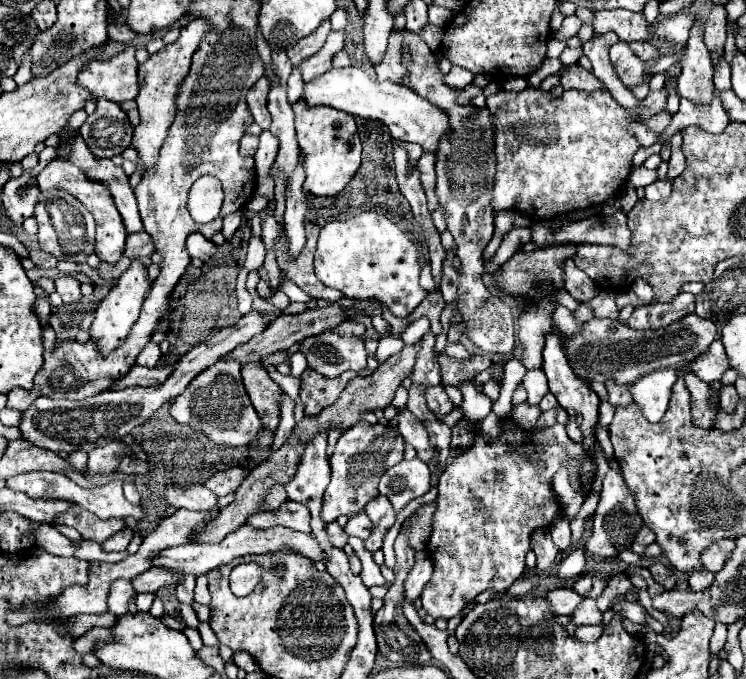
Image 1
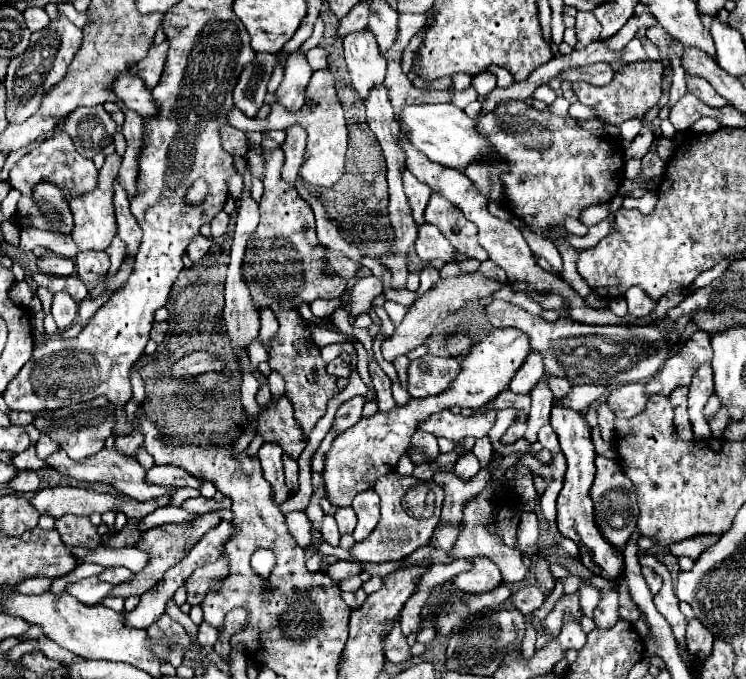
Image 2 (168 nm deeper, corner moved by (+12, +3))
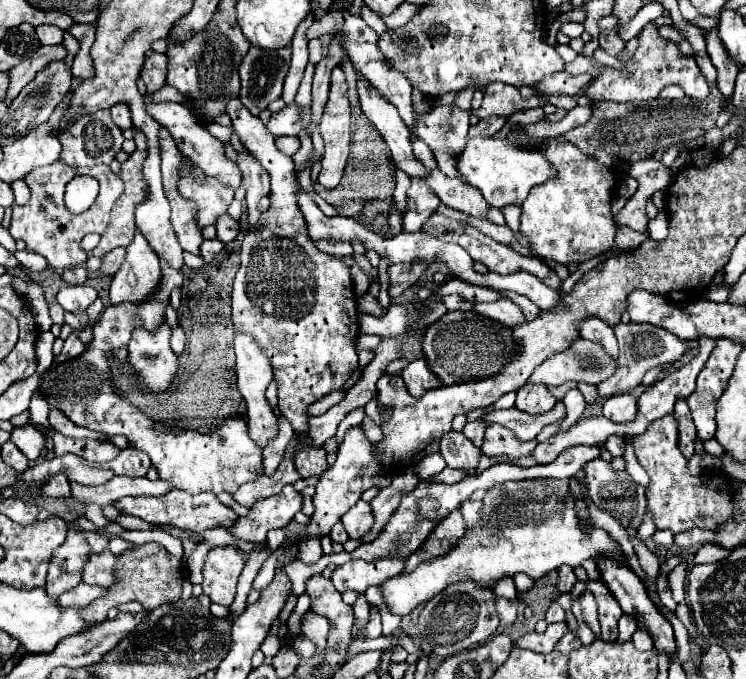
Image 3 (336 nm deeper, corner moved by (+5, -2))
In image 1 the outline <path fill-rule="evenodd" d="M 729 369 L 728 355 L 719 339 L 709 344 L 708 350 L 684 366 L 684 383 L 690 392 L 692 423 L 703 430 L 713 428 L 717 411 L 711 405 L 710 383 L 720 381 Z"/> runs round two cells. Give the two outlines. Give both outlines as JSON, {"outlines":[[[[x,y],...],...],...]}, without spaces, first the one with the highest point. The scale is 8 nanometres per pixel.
{"outlines":[[[[719,339],[712,341],[706,352],[684,366],[686,375],[696,375],[706,383],[720,381],[722,374],[728,369],[728,355],[725,355],[723,343]]],[[[692,374],[684,376],[684,383],[690,392],[692,423],[703,430],[712,429],[717,411],[711,405],[710,383]]]]}

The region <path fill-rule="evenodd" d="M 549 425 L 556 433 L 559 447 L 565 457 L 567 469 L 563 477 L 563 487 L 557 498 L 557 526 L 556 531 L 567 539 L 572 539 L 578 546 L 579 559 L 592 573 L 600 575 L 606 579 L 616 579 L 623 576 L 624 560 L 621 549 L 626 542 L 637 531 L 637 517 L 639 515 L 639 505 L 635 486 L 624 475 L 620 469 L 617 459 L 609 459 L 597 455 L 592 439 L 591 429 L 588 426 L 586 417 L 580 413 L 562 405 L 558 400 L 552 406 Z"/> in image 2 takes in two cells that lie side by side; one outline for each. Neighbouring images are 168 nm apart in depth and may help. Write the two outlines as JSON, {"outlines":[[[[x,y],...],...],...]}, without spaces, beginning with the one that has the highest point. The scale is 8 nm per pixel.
{"outlines":[[[[558,400],[552,406],[549,425],[556,433],[559,447],[565,457],[567,469],[563,477],[563,487],[557,498],[557,526],[556,531],[567,539],[572,539],[578,546],[579,559],[592,573],[606,579],[616,579],[623,576],[624,560],[621,549],[609,545],[595,523],[594,507],[590,496],[590,489],[596,474],[595,459],[597,453],[592,439],[591,429],[586,417],[562,405]]],[[[597,455],[595,466],[596,474],[590,489],[595,523],[599,533],[603,535],[604,540],[608,541],[609,545],[622,549],[627,544],[626,542],[629,538],[632,537],[632,534],[637,531],[639,505],[637,503],[635,486],[624,475],[617,459],[609,459],[609,457]]]]}

